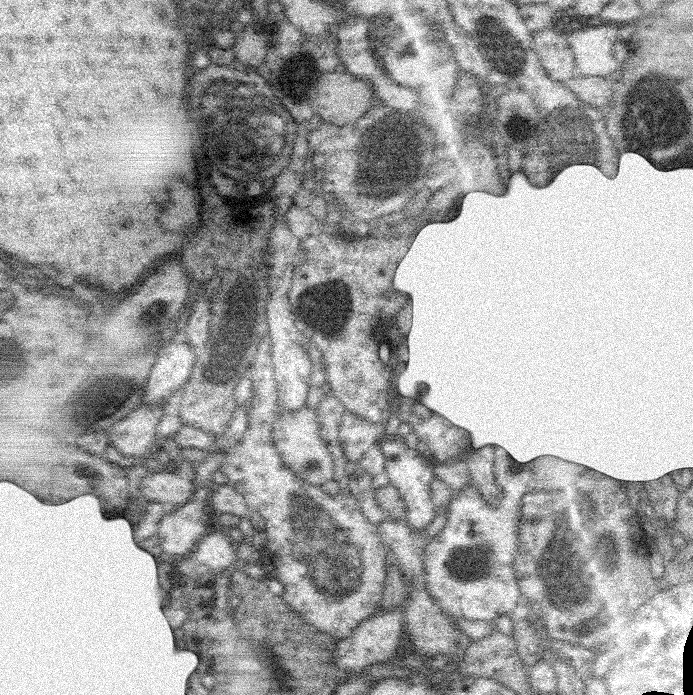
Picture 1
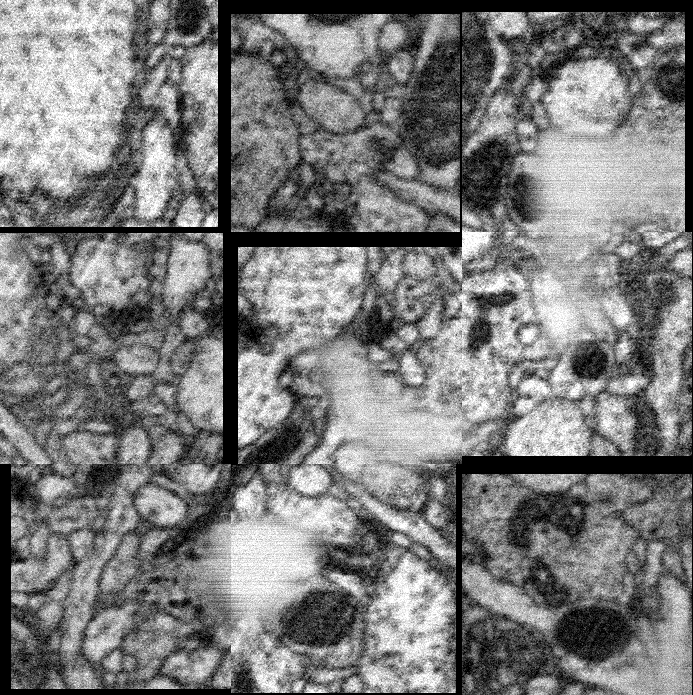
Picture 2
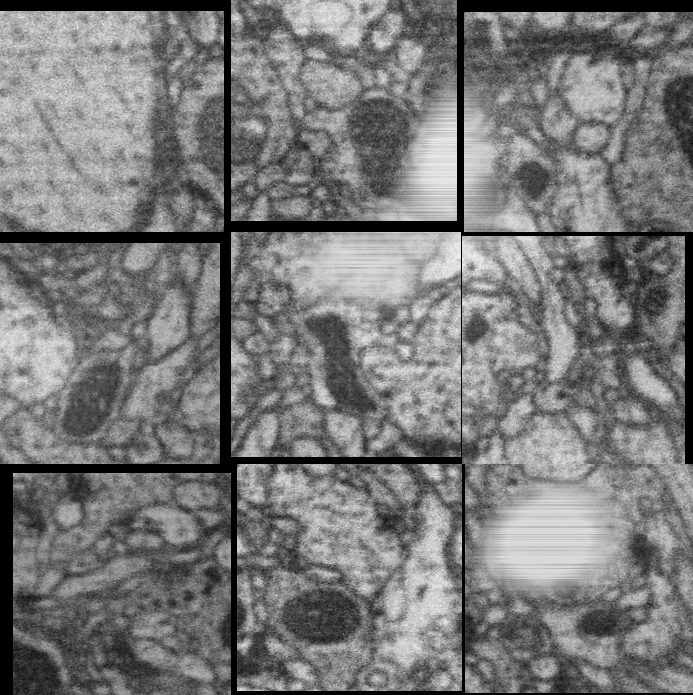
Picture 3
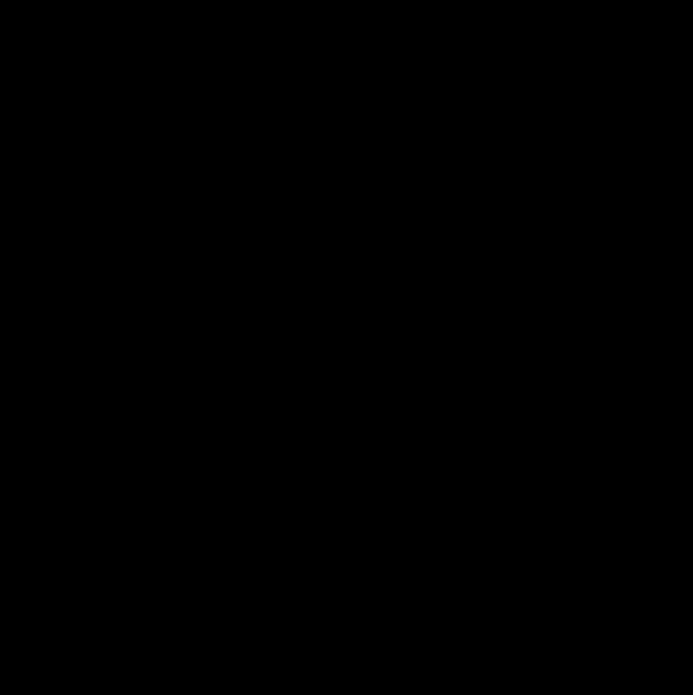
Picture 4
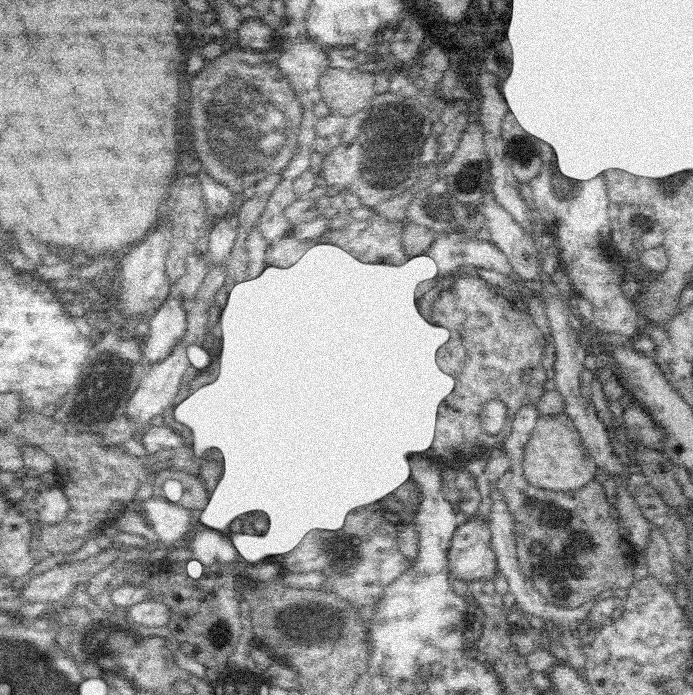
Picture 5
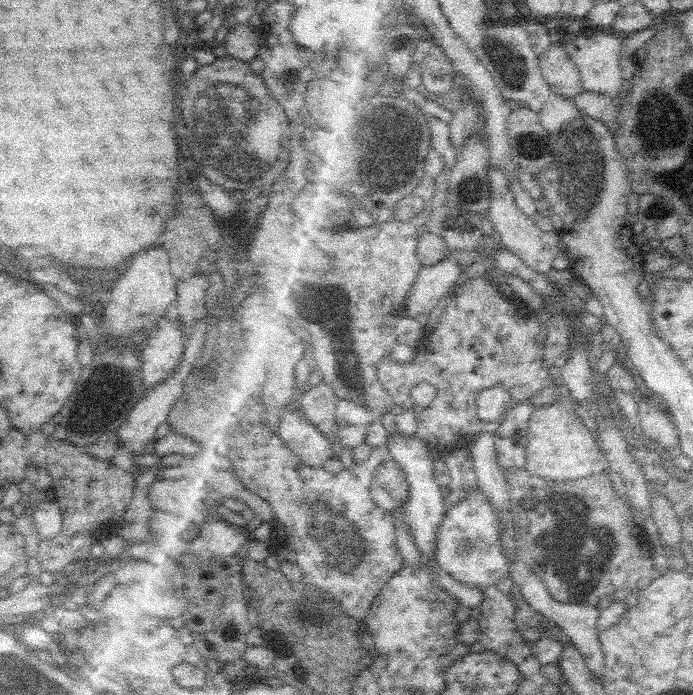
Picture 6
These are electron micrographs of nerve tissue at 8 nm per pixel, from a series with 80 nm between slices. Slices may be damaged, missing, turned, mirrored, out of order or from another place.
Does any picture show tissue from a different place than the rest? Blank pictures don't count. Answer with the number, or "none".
none

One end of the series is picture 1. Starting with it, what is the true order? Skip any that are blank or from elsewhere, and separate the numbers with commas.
1, 6, 5, 3, 2

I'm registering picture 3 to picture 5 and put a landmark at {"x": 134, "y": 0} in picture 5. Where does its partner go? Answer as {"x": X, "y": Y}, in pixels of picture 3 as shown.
{"x": 118, "y": 15}

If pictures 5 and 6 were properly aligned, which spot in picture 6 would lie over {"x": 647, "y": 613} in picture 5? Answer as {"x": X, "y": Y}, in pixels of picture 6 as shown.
{"x": 667, "y": 607}

